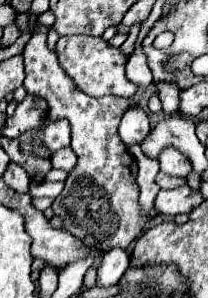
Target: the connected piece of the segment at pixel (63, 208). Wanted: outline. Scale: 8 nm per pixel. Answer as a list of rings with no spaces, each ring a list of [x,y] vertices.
[[[38,24],[36,34],[32,34],[30,42],[24,48],[22,54],[26,66],[24,88],[28,90],[28,94],[36,94],[48,100],[50,112],[46,116],[46,122],[60,118],[70,122],[72,150],[76,152],[78,162],[70,174],[52,168],[45,180],[66,180],[64,190],[54,202],[50,198],[36,198],[34,206],[44,212],[52,204],[54,214],[64,220],[64,228],[74,236],[78,236],[90,248],[98,248],[102,252],[110,252],[114,248],[128,248],[142,234],[148,222],[148,218],[144,218],[138,208],[138,184],[136,184],[138,164],[116,132],[124,110],[130,108],[134,102],[118,96],[92,98],[82,90],[78,90],[74,80],[58,64],[56,52],[46,48],[46,34],[48,30]]]

